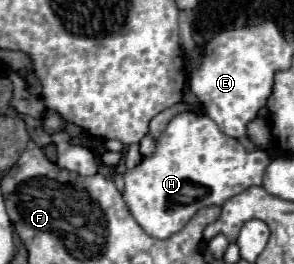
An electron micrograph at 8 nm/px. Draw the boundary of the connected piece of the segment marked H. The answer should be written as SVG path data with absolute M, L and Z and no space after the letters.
M187 112L187 118L173 118L155 142L155 154L143 158L139 166L125 172L123 198L139 222L153 238L169 238L191 218L209 206L223 206L229 198L251 186L263 184L269 156L265 150L245 150L235 138L225 136L205 114Z

